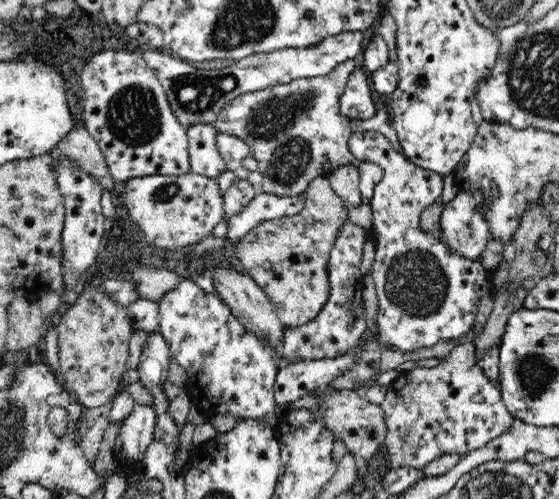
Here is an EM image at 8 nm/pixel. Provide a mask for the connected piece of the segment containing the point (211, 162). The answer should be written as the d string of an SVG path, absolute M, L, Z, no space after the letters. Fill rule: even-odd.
M215 122L190 124L186 133L190 171L217 180L228 168L219 152L217 137L220 132Z

